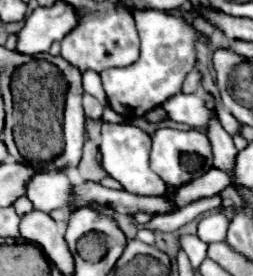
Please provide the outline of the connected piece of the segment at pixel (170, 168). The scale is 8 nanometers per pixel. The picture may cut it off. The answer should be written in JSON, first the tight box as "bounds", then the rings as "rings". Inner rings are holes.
{"bounds":[150,129,212,187],"rings":[[[158,129],[152,137],[152,153],[150,153],[150,167],[152,171],[170,187],[180,187],[192,177],[200,173],[188,173],[180,165],[180,157],[186,153],[196,153],[206,159],[206,165],[200,173],[212,169],[212,147],[204,133],[190,129]]]}

